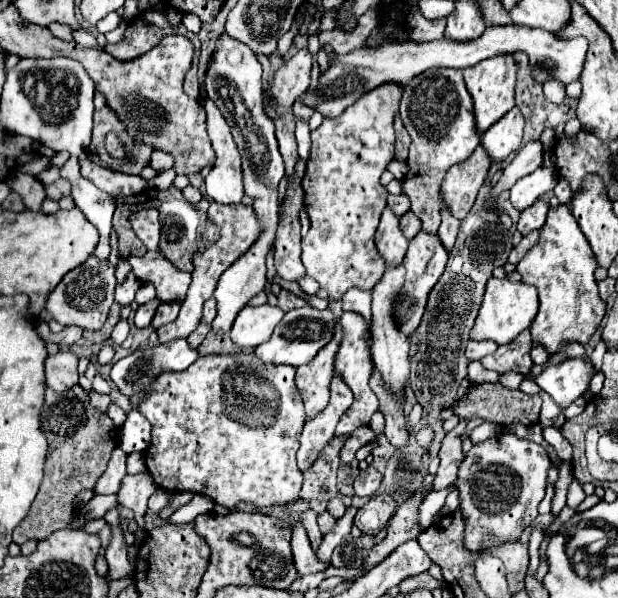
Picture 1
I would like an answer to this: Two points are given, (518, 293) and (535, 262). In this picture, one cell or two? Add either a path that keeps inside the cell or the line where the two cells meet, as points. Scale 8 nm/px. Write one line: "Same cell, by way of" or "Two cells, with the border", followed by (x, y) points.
Two cells, with the border (521, 281), (523, 284), (534, 286), (538, 292), (538, 312), (535, 318), (533, 318), (530, 328)

